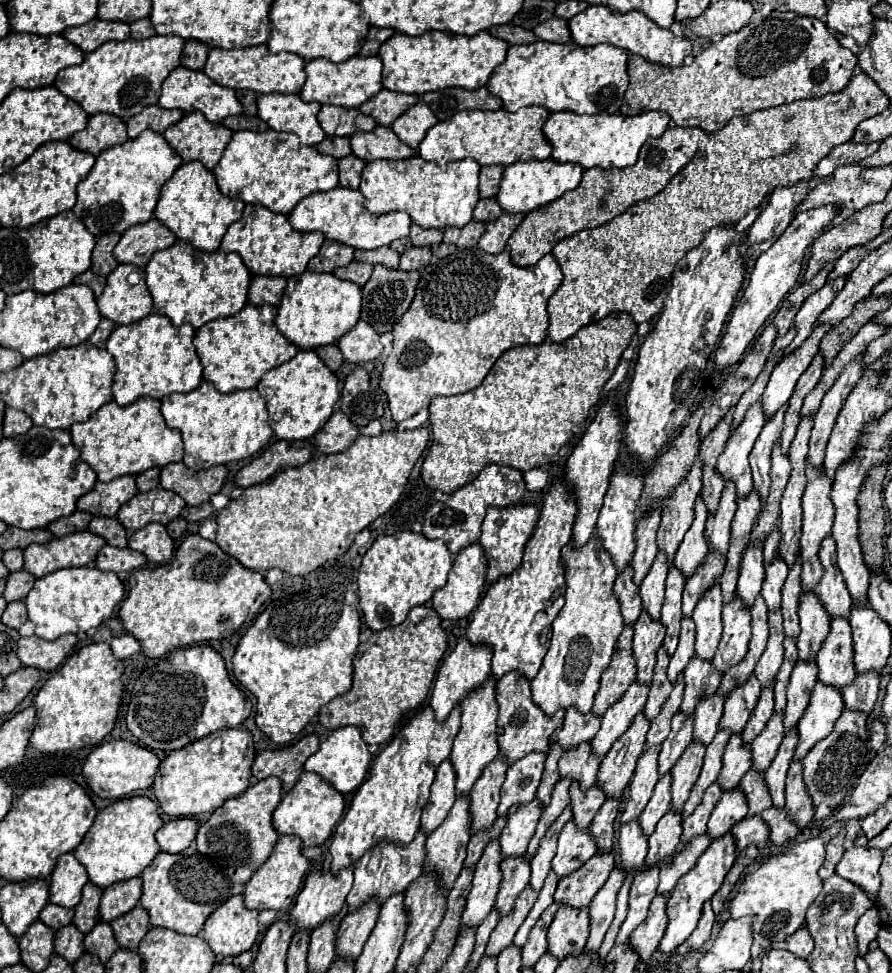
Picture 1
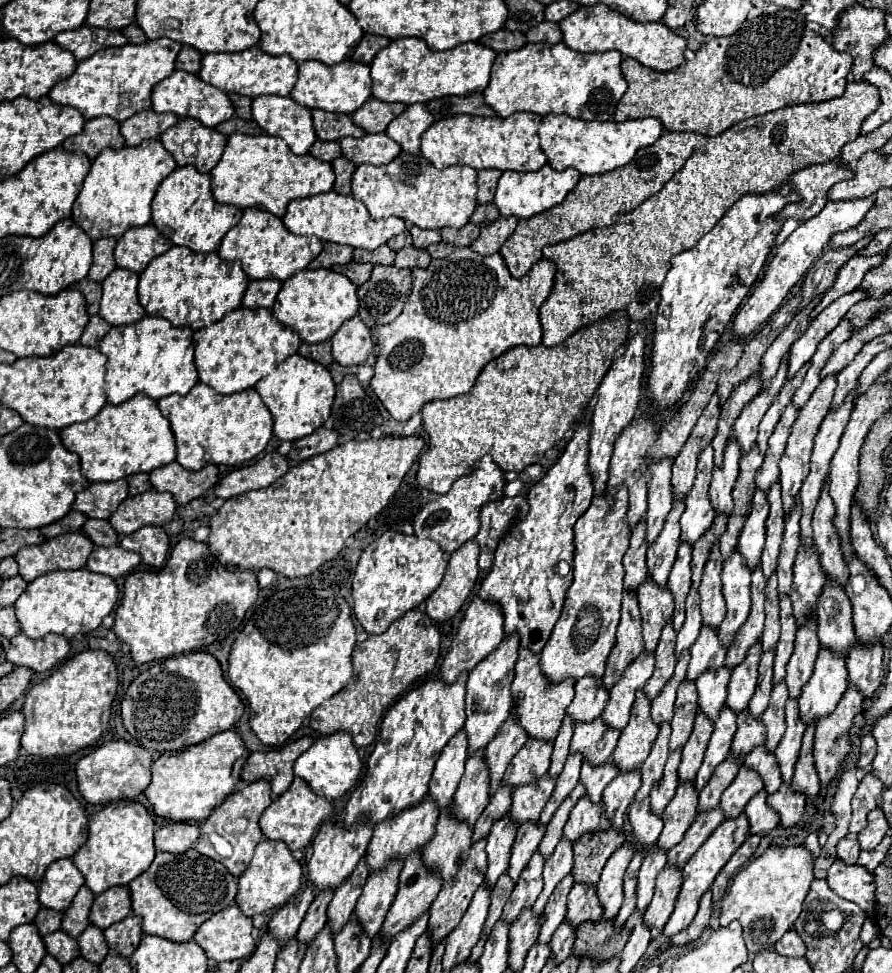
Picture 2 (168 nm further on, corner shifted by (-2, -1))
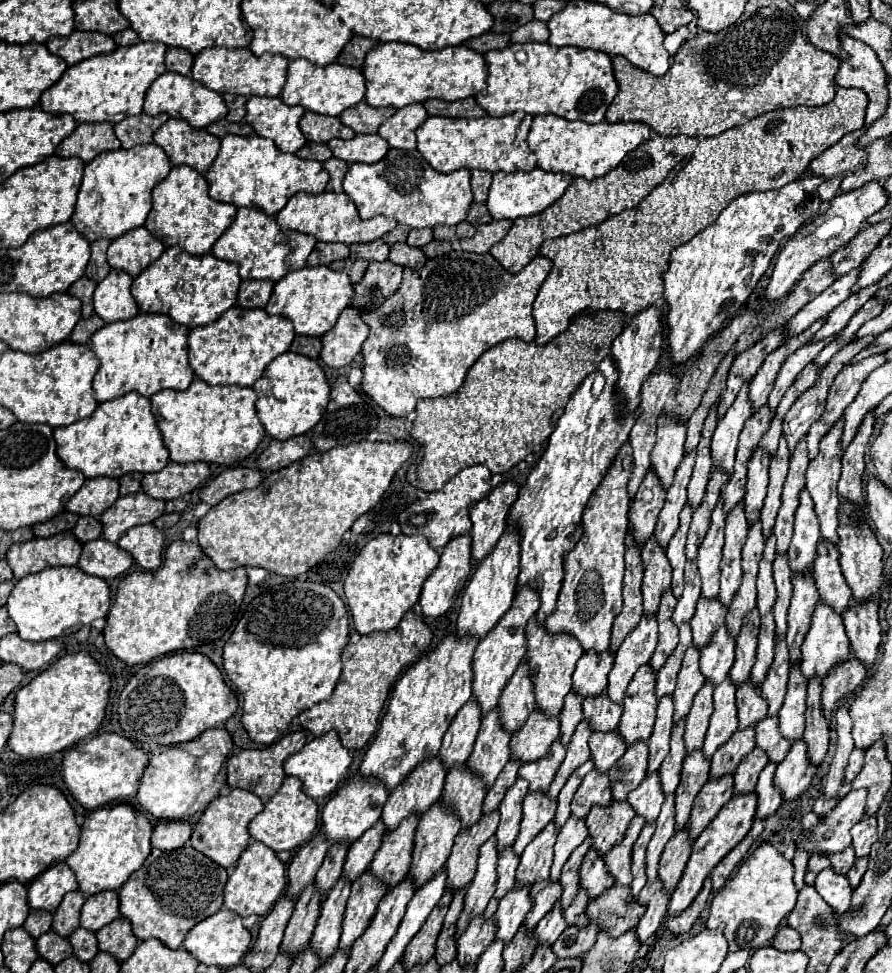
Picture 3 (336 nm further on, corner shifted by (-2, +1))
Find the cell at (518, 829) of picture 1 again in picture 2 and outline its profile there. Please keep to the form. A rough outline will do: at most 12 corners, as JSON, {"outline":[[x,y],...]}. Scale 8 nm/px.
{"outline":[[548,773],[512,791],[512,821],[536,823],[554,791]]}

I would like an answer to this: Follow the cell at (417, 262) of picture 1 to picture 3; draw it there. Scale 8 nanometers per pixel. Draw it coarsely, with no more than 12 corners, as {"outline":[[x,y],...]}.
{"outline":[[406,243],[390,245],[392,263],[422,269],[426,255]]}

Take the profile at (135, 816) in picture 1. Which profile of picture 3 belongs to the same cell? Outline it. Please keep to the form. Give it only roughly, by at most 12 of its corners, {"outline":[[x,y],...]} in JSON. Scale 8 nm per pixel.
{"outline":[[126,803],[94,809],[66,859],[86,897],[118,891],[152,849]]}

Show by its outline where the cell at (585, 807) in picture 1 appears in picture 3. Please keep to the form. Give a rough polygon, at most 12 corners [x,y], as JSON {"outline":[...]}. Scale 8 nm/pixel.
{"outline":[[592,731],[590,751],[606,773],[626,751],[618,731]]}

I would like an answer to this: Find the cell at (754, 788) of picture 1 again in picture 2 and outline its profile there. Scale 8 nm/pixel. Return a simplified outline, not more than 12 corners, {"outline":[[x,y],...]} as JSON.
{"outline":[[752,749],[744,767],[762,777],[764,791],[776,793],[782,785],[778,763],[766,749]]}

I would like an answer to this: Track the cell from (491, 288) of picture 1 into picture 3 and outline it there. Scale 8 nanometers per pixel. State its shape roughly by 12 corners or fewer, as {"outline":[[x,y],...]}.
{"outline":[[452,249],[362,313],[362,391],[394,417],[534,341],[550,269]]}

